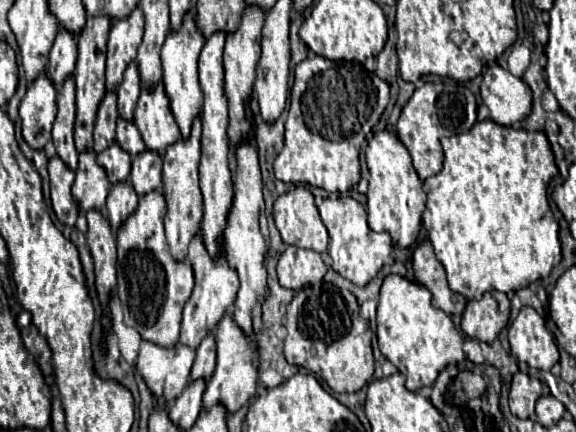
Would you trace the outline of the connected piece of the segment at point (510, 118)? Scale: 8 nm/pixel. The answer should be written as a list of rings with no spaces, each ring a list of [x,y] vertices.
[[[495,62],[489,64],[483,74],[481,98],[491,110],[491,120],[501,126],[513,126],[515,122],[521,122],[533,108],[531,88]]]

